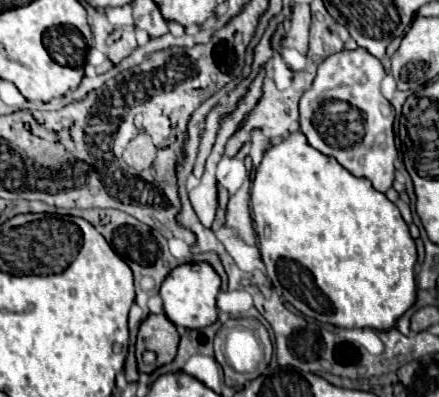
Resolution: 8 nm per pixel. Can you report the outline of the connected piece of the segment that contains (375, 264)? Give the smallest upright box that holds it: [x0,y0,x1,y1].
[251,130,417,330]

